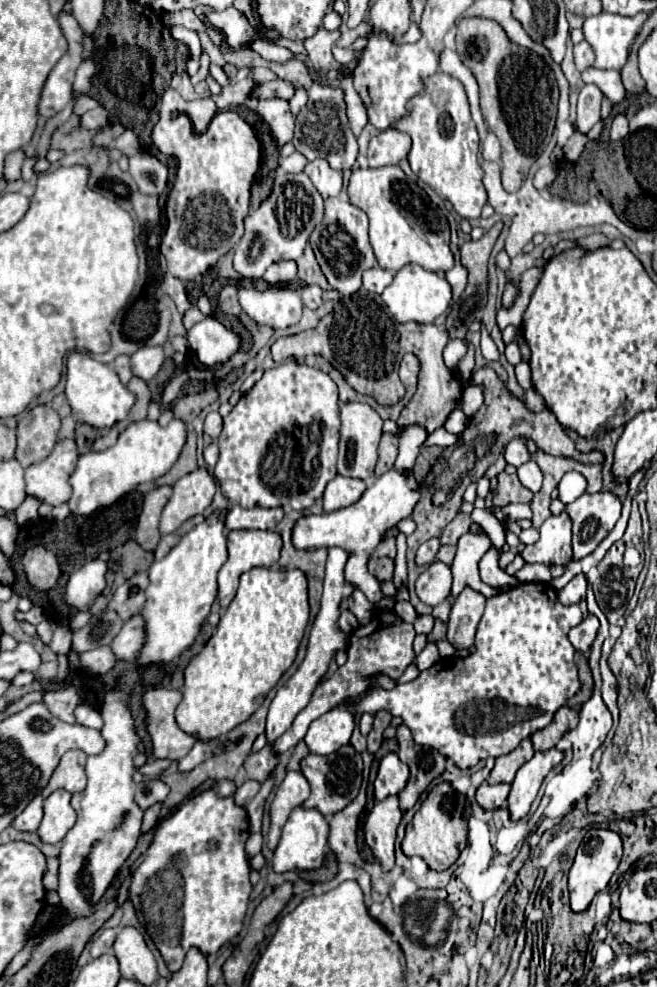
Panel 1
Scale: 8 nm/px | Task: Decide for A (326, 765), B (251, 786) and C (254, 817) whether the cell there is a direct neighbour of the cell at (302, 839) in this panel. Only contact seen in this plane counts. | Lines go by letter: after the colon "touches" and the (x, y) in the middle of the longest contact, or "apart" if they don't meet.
A: touches (315, 810)
B: apart
C: apart

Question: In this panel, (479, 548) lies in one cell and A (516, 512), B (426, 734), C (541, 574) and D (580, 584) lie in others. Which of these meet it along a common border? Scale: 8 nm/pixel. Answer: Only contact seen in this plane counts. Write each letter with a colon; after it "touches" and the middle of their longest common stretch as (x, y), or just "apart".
A: apart
B: touches (494, 595)
C: apart
D: apart

